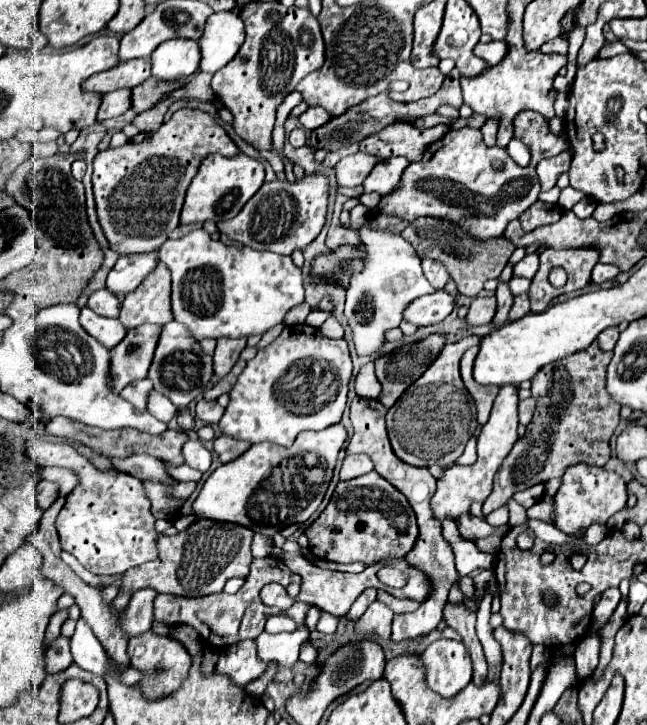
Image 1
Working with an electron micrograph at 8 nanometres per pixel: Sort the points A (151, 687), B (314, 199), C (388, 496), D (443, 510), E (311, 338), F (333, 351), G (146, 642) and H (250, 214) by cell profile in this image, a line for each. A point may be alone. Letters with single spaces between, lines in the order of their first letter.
A G
B H
C
D
E F

